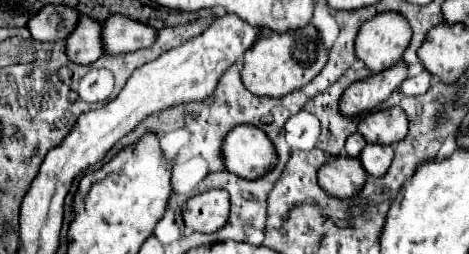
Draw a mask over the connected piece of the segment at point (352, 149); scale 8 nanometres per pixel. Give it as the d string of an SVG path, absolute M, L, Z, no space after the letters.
M354 132L354 134L350 134L350 136L348 136L348 140L346 140L346 154L356 158L364 146L366 146L366 140L362 138L362 134Z

